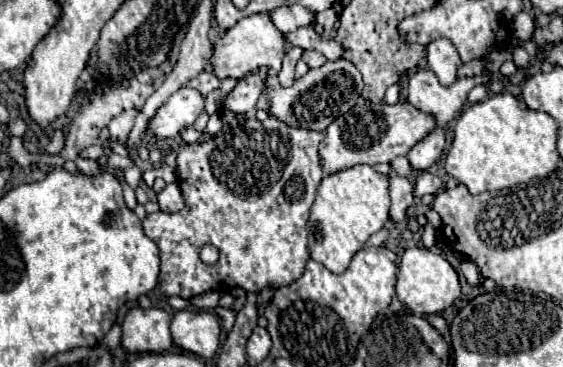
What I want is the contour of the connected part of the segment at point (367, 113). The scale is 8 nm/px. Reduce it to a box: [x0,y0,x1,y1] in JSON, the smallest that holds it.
[318,102,436,176]

